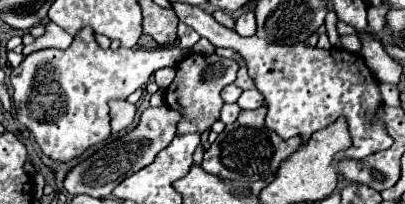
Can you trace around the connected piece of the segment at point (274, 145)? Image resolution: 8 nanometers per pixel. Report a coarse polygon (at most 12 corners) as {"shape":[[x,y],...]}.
{"shape":[[241,110],[205,152],[207,174],[271,182],[299,148]]}

